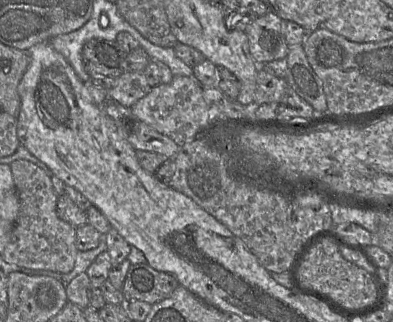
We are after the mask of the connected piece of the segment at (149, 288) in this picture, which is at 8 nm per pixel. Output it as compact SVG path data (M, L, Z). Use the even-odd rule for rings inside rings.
M145 262L131 264L121 291L125 302L139 300L153 305L169 297L179 285L174 275L157 271Z

